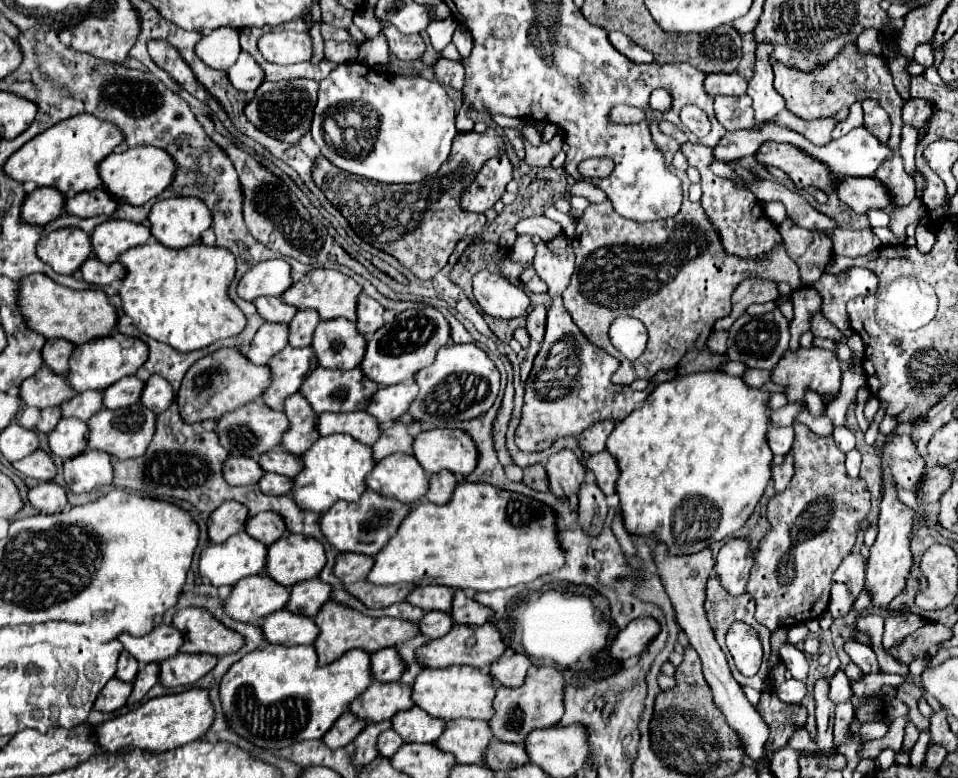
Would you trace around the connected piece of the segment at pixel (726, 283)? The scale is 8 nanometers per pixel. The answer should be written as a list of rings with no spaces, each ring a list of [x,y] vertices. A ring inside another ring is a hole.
[[[686,193],[682,209],[674,217],[648,223],[620,217],[612,209],[610,201],[590,205],[576,223],[576,239],[572,241],[572,247],[576,253],[576,271],[564,291],[564,305],[580,331],[592,343],[598,343],[604,351],[620,361],[620,367],[612,375],[612,383],[616,385],[630,385],[634,379],[652,379],[658,371],[676,367],[686,351],[694,347],[704,347],[708,335],[712,333],[714,321],[730,313],[730,295],[740,281],[756,275],[760,279],[786,281],[788,285],[792,285],[792,289],[800,287],[798,267],[786,255],[782,243],[780,247],[776,247],[776,251],[764,255],[764,259],[740,259],[738,255],[728,255],[720,243],[720,235],[716,235],[716,227],[712,227],[706,211],[702,211],[702,205],[692,203]],[[620,315],[640,319],[650,335],[646,351],[634,361],[622,361],[622,355],[616,351],[608,337],[612,321]]]

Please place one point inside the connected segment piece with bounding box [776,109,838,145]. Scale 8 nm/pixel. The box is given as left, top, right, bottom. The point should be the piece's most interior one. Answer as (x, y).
(818, 131)

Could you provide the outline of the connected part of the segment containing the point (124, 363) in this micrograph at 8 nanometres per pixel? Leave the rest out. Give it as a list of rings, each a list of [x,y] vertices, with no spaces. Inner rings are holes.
[[[122,333],[102,337],[102,339],[96,339],[86,345],[76,347],[74,357],[70,359],[68,381],[78,393],[88,391],[88,389],[104,391],[118,379],[122,379],[126,375],[134,375],[138,371],[138,367],[142,367],[144,359],[148,359],[148,345],[144,341],[140,341],[138,337],[128,337]]]

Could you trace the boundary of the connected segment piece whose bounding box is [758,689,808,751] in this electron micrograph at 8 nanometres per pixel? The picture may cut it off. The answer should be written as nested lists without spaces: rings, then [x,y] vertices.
[[[774,689],[762,693],[758,713],[762,715],[762,719],[770,727],[768,747],[772,751],[786,747],[790,737],[792,737],[792,733],[796,729],[804,729],[806,721],[808,721],[808,711],[806,711],[806,707],[802,703],[800,705],[784,703],[784,701],[780,701],[776,697]]]

